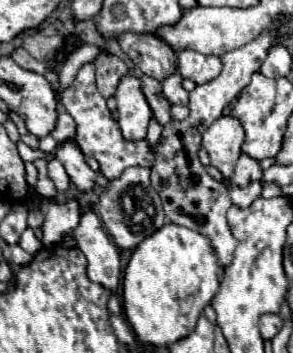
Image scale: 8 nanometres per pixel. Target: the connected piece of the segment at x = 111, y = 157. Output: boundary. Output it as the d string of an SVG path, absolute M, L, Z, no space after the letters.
M85 63L73 85L69 89L65 89L61 93L61 103L65 107L65 111L75 119L77 123L77 145L81 147L81 151L89 157L95 157L99 163L99 171L107 177L107 179L115 179L123 173L123 169L127 167L151 167L155 161L155 149L157 145L147 145L147 139L143 141L127 141L121 135L119 123L113 117L113 113L107 109L107 103L103 99L103 95L99 93L97 85L95 85L95 65L93 63Z

